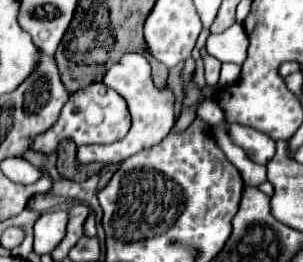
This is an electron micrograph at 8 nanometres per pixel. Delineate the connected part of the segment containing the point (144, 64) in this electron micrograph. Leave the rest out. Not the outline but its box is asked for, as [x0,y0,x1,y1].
[76,53,174,165]

